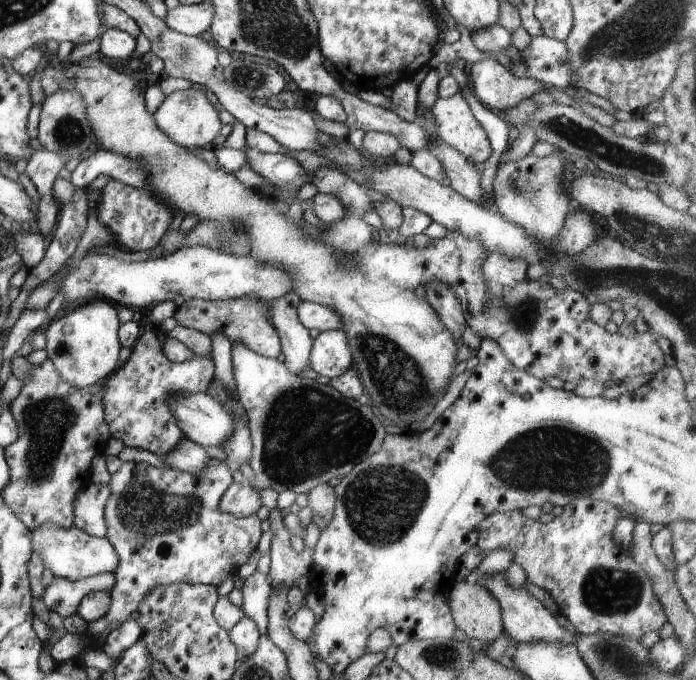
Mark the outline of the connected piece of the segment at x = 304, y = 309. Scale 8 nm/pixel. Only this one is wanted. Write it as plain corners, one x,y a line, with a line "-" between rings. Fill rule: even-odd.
302,301
297,308
299,321
307,328
316,328
318,332
343,328
341,314
331,306

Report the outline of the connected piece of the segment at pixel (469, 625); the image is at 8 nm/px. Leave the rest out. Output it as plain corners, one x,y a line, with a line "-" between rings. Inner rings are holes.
471,579
452,586
450,607
455,626
464,630
468,639
474,638
490,644
504,632
498,601
483,587
474,584

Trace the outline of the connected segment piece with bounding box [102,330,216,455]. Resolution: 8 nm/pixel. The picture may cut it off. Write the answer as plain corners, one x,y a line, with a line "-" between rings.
146,330
135,342
129,359
115,373
107,376
105,382
102,383
104,414
112,438
118,439
130,448
142,448
157,455
172,452
175,446
180,445
185,438
185,434
178,426
177,418
173,417
169,411
171,407
169,402
176,398
175,394
206,393
210,381
216,378
215,362
210,355
194,354
181,363
168,360
163,353
162,334
161,331

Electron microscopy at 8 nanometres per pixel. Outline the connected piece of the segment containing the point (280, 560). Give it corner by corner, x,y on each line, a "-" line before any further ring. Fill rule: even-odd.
278,507
269,511
268,520
273,535
270,545
271,567
268,575
274,589
292,588
294,579
298,576
305,579
313,565
313,549
305,546
298,553
290,546
292,535
282,523
284,517

